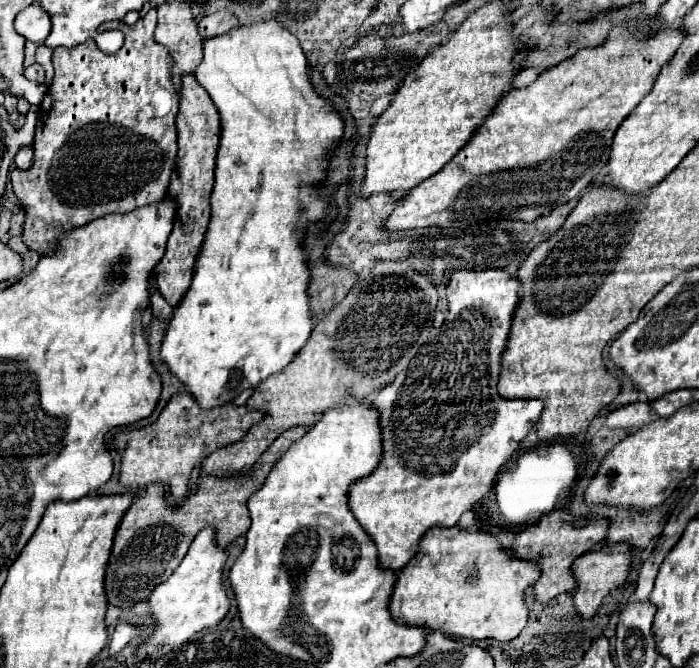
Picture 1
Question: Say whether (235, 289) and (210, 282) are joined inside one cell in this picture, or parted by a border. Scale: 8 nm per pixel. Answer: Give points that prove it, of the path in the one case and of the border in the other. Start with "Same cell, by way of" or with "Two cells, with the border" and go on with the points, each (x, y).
Same cell, by way of (222, 286)

